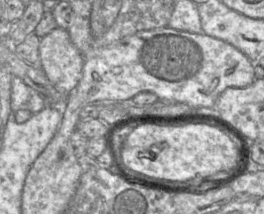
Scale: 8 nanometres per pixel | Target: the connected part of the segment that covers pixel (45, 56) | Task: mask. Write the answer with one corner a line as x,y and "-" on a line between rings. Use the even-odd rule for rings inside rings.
56,27
39,44
40,68
54,87
65,96
77,86
84,56
72,43
67,30

